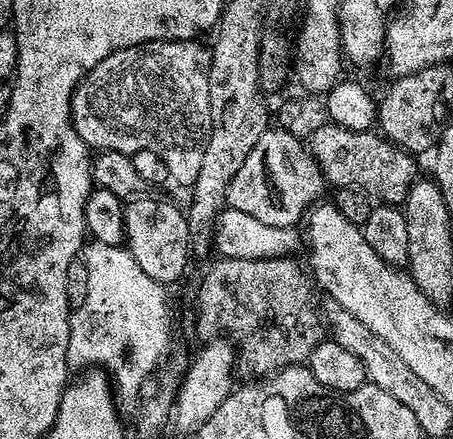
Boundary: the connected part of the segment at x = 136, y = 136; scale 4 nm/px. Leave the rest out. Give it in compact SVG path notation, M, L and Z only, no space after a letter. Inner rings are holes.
M192 39L190 41L150 41L144 45L134 45L133 47L125 47L124 49L118 49L116 53L110 53L105 59L101 59L101 63L97 63L97 67L93 67L93 71L89 71L85 74L82 81L79 82L79 86L75 88L75 93L71 96L71 124L75 126L77 135L81 135L81 139L95 151L102 151L105 149L112 149L113 151L121 151L122 153L133 154L137 151L157 151L157 155L161 155L161 159L165 159L165 167L169 167L169 175L171 181L174 184L184 185L184 187L190 187L194 185L197 175L201 172L201 161L205 159L205 147L207 146L207 137L211 133L211 100L209 99L209 75L207 74L207 68L211 65L211 51L205 44L202 45L202 40Z

